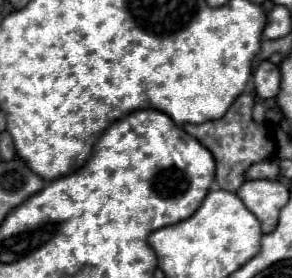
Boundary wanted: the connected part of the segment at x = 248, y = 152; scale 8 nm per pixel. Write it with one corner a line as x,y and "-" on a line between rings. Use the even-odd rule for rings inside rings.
241,94
231,108
227,110
227,114
219,120
211,120
211,122
203,122
203,124
183,124
181,126
189,136
197,138
215,158
215,166
217,166
217,174
215,174
215,182
219,184
219,188
227,188
229,192
235,190
235,184
243,182
243,172
255,164
255,162
263,162
275,156
275,140
273,140
273,130
269,124
257,124
251,118
251,96
249,94

